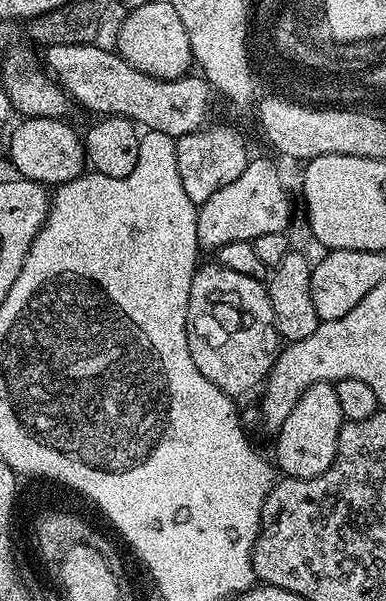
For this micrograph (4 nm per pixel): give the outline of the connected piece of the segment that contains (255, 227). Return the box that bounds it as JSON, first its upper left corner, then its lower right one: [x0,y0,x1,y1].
[196,157,291,252]

